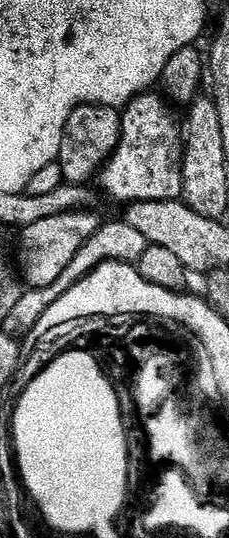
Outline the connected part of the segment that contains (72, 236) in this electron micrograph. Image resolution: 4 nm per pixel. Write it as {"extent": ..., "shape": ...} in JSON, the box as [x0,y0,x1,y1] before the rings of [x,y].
{"extent":[17,210,101,289],"shape":[[[76,210],[57,214],[53,218],[41,218],[41,222],[33,222],[33,226],[22,229],[18,233],[19,268],[17,264],[17,272],[22,283],[28,289],[53,286],[53,282],[57,282],[57,278],[61,278],[65,266],[69,266],[69,262],[73,262],[73,258],[77,258],[77,250],[81,250],[81,246],[85,246],[85,242],[89,242],[89,238],[96,232],[101,223],[100,217],[97,218],[93,213],[87,211],[91,210]]]}

